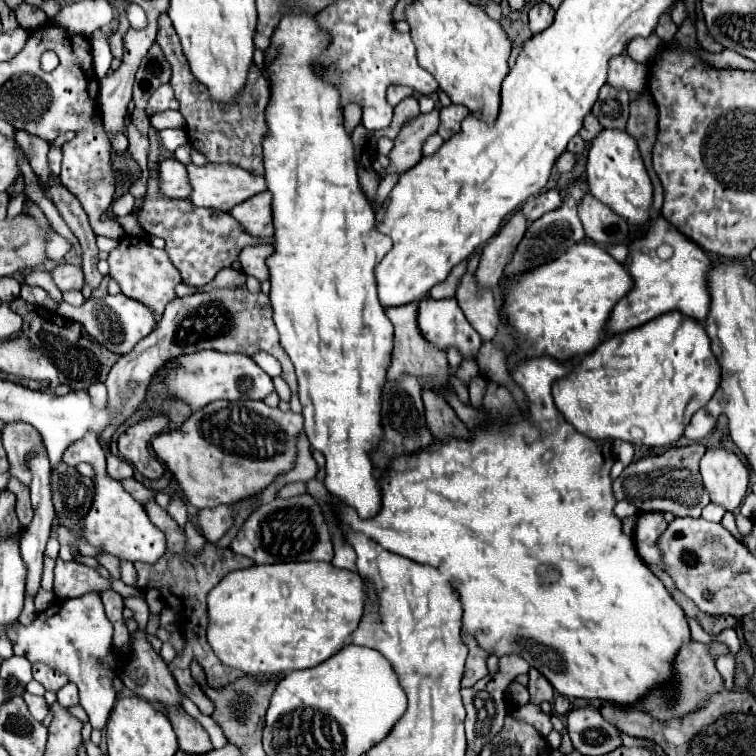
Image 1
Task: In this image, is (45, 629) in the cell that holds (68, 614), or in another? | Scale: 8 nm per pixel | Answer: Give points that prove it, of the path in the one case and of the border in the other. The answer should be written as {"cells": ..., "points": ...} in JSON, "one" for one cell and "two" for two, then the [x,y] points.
{"cells":"one","points":[[59,627],[47,632]]}

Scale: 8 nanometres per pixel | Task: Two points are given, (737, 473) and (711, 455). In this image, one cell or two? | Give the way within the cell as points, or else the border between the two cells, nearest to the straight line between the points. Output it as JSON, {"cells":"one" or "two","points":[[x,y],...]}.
{"cells":"one","points":[[734,470]]}

